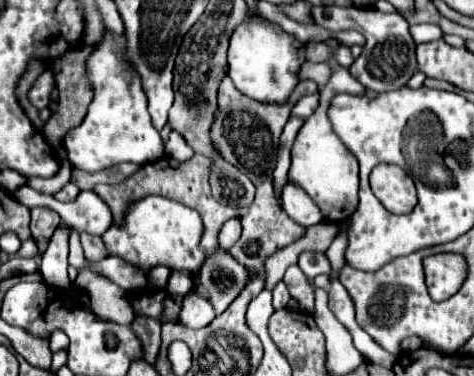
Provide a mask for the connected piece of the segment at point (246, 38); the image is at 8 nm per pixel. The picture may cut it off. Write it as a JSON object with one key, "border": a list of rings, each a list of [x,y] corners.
{"border":[[[253,20],[235,28],[229,46],[229,76],[239,92],[259,102],[285,102],[297,86],[297,72],[305,62],[305,44],[291,34],[277,34],[269,26]]]}

